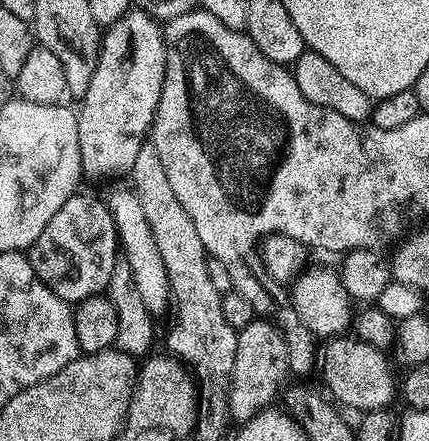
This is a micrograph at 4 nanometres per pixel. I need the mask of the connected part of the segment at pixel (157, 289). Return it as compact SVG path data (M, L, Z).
M118 187L110 196L105 196L104 202L112 213L112 221L116 225L118 245L124 265L132 273L132 281L136 281L136 289L148 305L150 314L161 316L162 310L167 310L170 302L170 286L168 275L164 273L164 260L160 258L160 249L156 249L156 240L152 238L152 229L144 218L144 209L140 206L140 197L129 187Z

